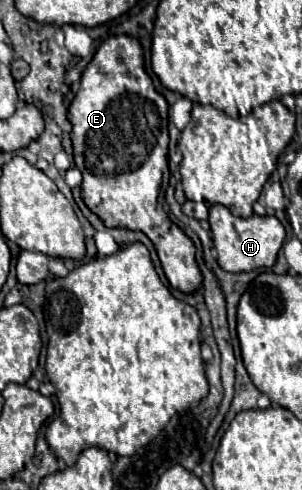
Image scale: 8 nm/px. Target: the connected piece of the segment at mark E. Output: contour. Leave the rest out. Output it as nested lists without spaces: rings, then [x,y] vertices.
[[[119,35],[109,37],[97,49],[93,61],[81,75],[79,91],[69,105],[69,121],[73,125],[71,141],[73,141],[73,157],[75,167],[83,175],[81,197],[85,205],[105,223],[105,227],[125,227],[131,231],[145,233],[159,255],[163,271],[171,283],[171,287],[183,293],[195,293],[203,285],[203,275],[195,261],[195,245],[193,241],[167,217],[163,211],[163,193],[165,179],[169,179],[167,167],[167,111],[169,105],[159,95],[151,83],[151,77],[143,67],[143,51],[135,37]]]

